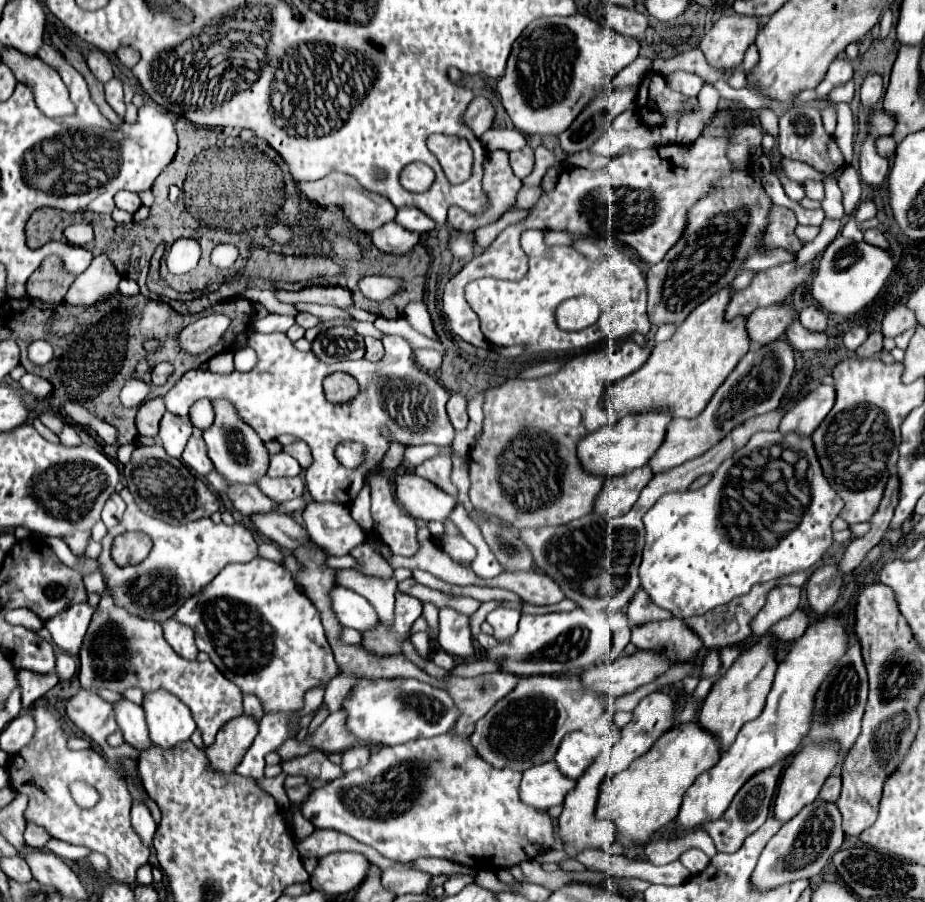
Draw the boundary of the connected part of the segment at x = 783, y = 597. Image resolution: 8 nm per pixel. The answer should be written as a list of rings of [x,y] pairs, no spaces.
[[[785,585],[785,587],[771,589],[763,609],[751,619],[753,635],[763,637],[779,619],[793,613],[799,607],[799,601],[801,601],[801,589],[799,587]]]

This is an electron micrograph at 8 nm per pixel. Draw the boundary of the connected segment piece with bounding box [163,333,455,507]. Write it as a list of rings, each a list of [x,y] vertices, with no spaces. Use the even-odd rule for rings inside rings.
[[[251,333],[249,345],[255,347],[259,355],[259,363],[249,373],[233,371],[229,375],[191,369],[187,371],[175,387],[163,395],[165,407],[169,413],[185,417],[189,407],[207,397],[211,401],[225,399],[229,401],[239,417],[255,429],[255,433],[263,441],[277,439],[283,433],[295,435],[297,439],[305,441],[311,447],[313,463],[307,469],[307,489],[317,503],[341,503],[351,505],[365,483],[365,471],[351,471],[343,469],[337,463],[333,451],[345,439],[361,441],[373,463],[379,463],[389,449],[385,437],[379,435],[379,425],[387,425],[397,441],[403,445],[451,445],[455,437],[455,429],[451,427],[445,403],[449,393],[427,373],[423,373],[413,359],[411,345],[403,339],[393,335],[393,351],[387,351],[385,359],[379,363],[369,363],[367,359],[359,361],[337,361],[337,363],[323,363],[313,353],[297,351],[285,333]],[[405,353],[409,353],[405,363]],[[335,371],[347,371],[353,375],[361,385],[361,395],[347,405],[333,405],[325,401],[323,395],[323,379]],[[387,383],[389,383],[389,401],[387,401]]]

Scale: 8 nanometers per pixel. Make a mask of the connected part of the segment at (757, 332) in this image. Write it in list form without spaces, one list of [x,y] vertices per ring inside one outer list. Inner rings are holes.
[[[773,303],[769,307],[761,307],[759,311],[753,311],[747,317],[747,331],[751,341],[765,345],[779,337],[783,337],[797,317],[795,305],[787,303]]]

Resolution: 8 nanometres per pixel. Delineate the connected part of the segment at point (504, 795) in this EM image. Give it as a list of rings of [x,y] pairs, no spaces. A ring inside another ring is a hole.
[[[445,733],[395,747],[381,747],[371,755],[367,767],[315,789],[301,805],[301,811],[315,827],[337,829],[393,861],[439,857],[471,869],[487,869],[495,873],[535,859],[539,853],[553,849],[557,841],[553,819],[519,801],[519,781],[519,771],[493,769],[483,757],[479,757],[467,737]]]

